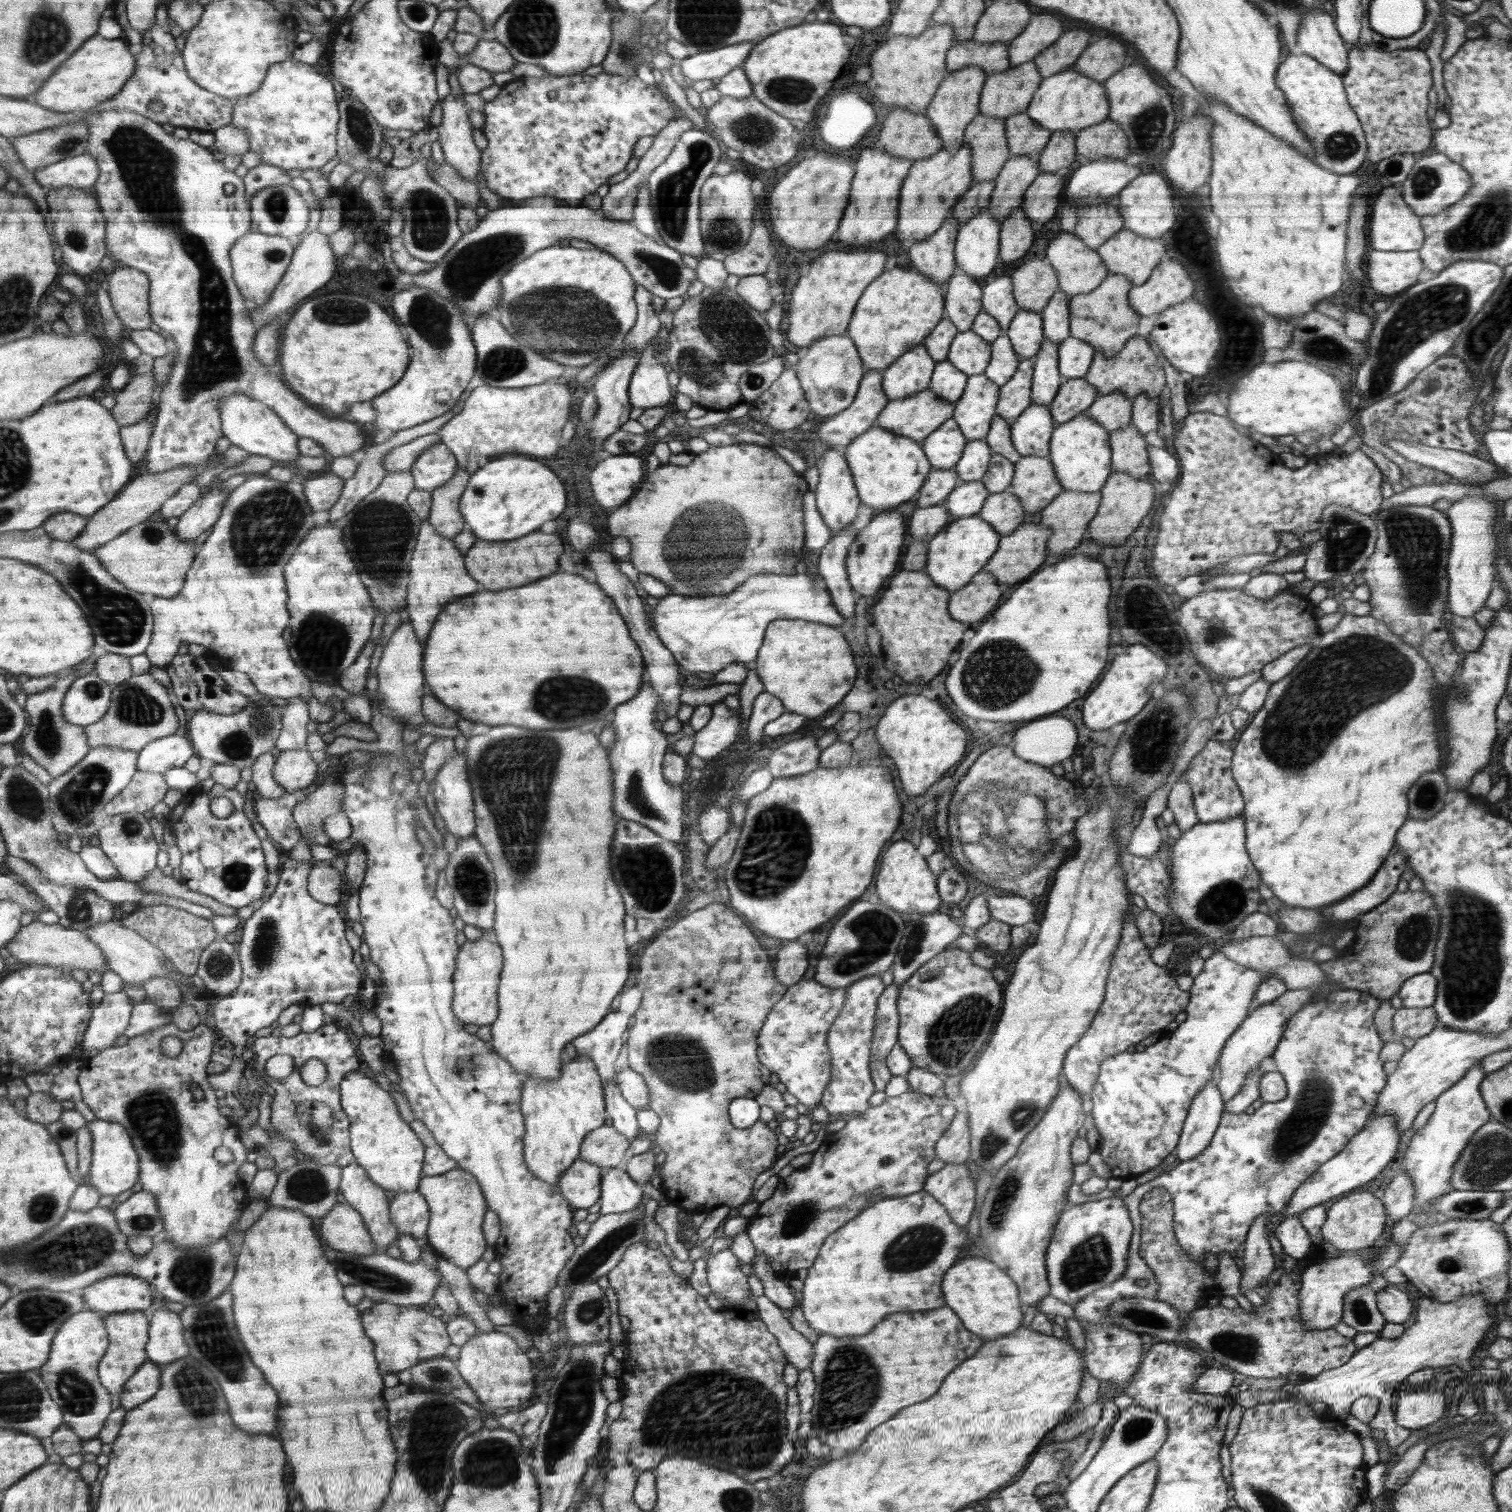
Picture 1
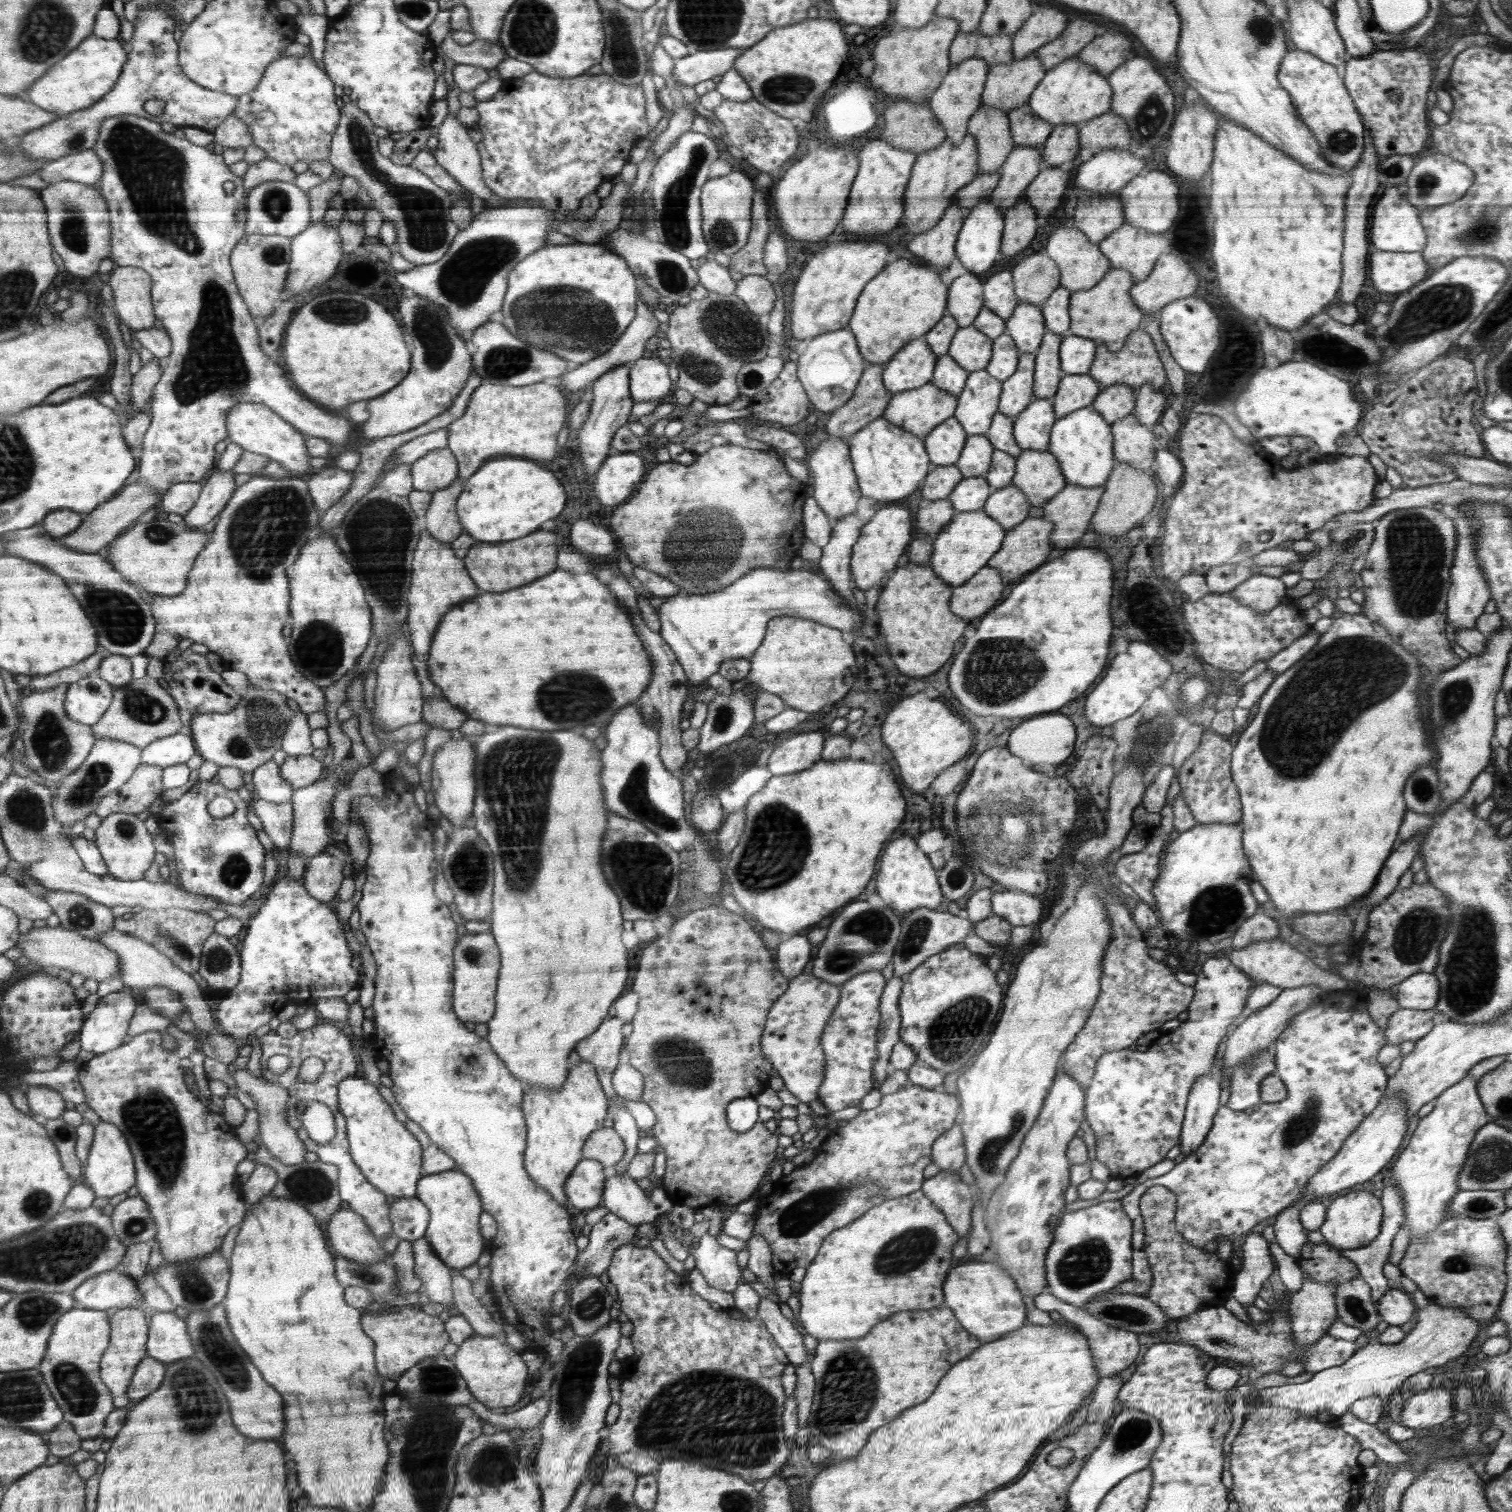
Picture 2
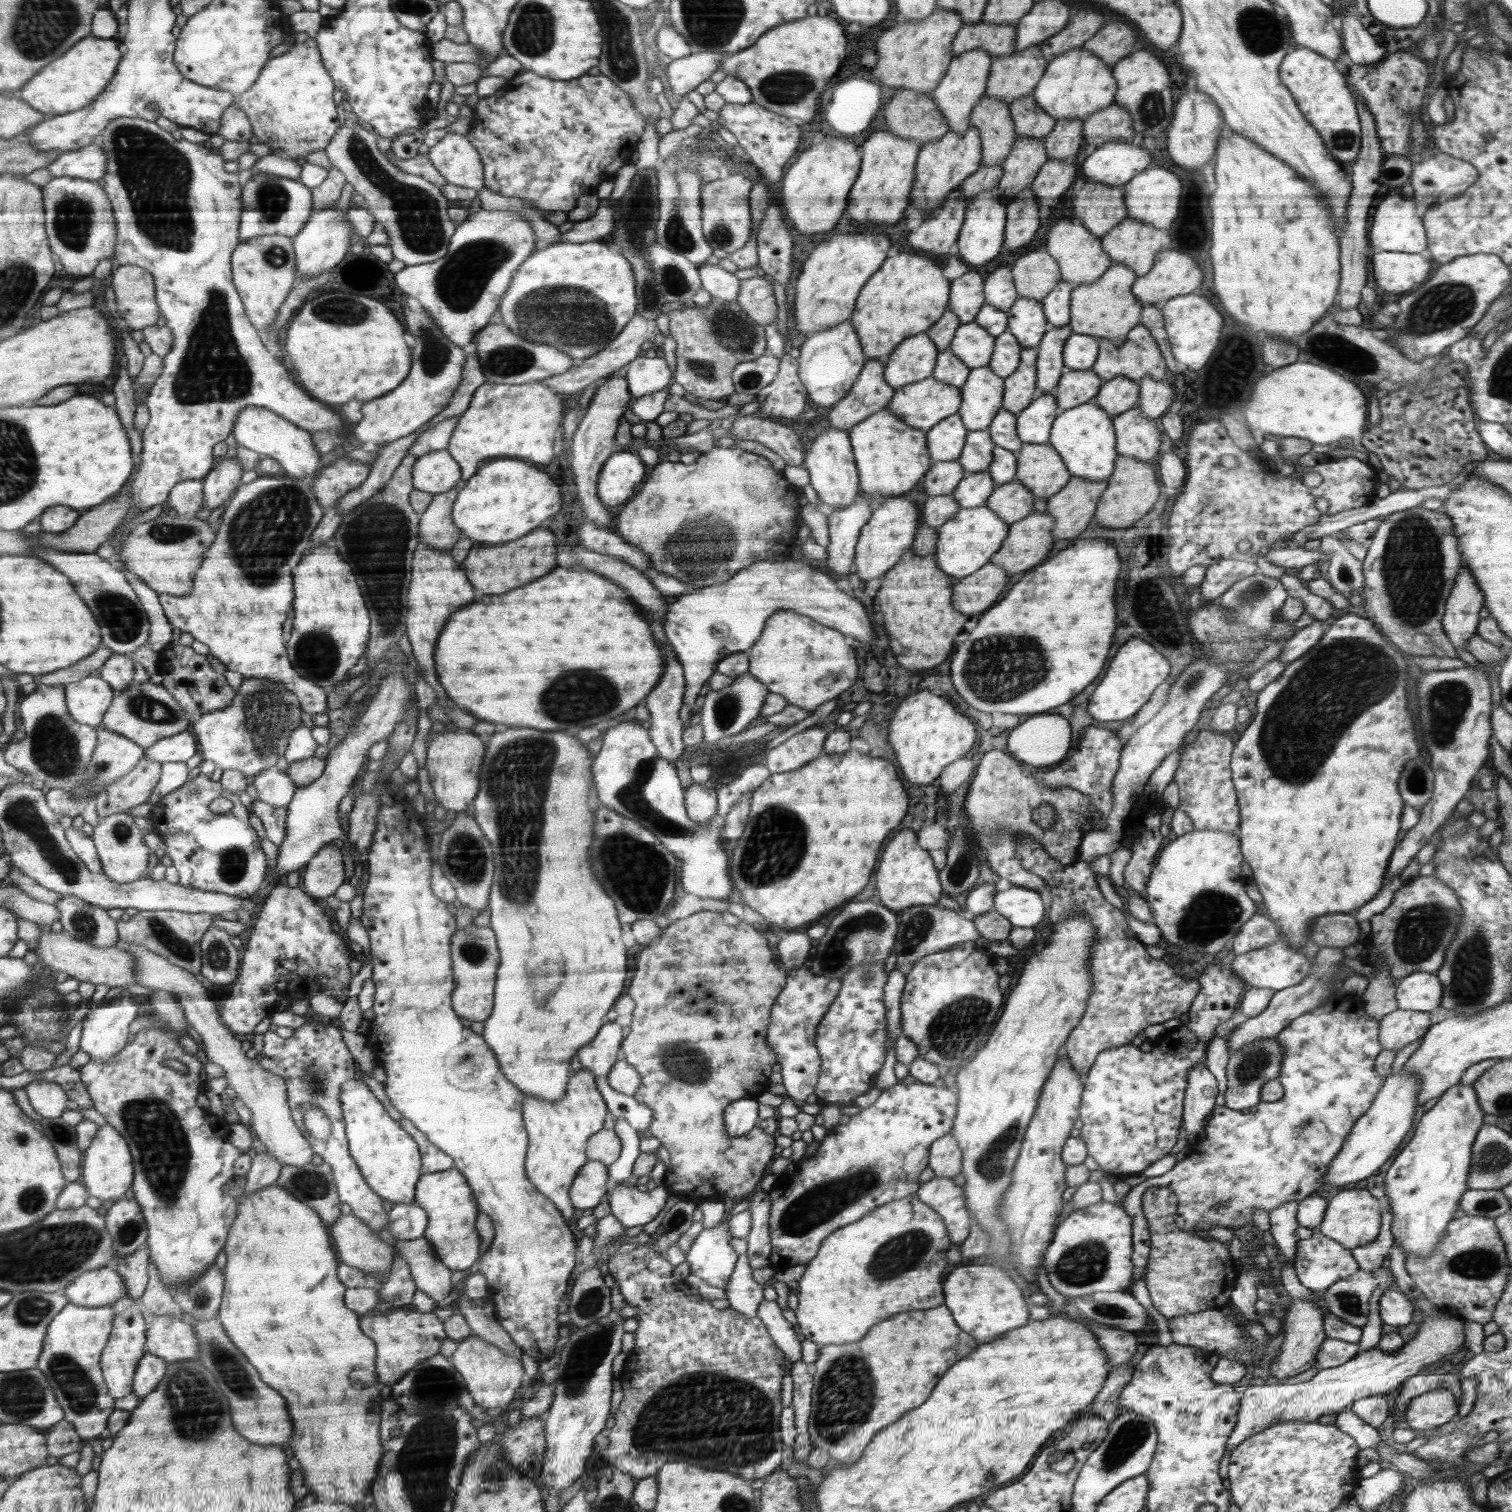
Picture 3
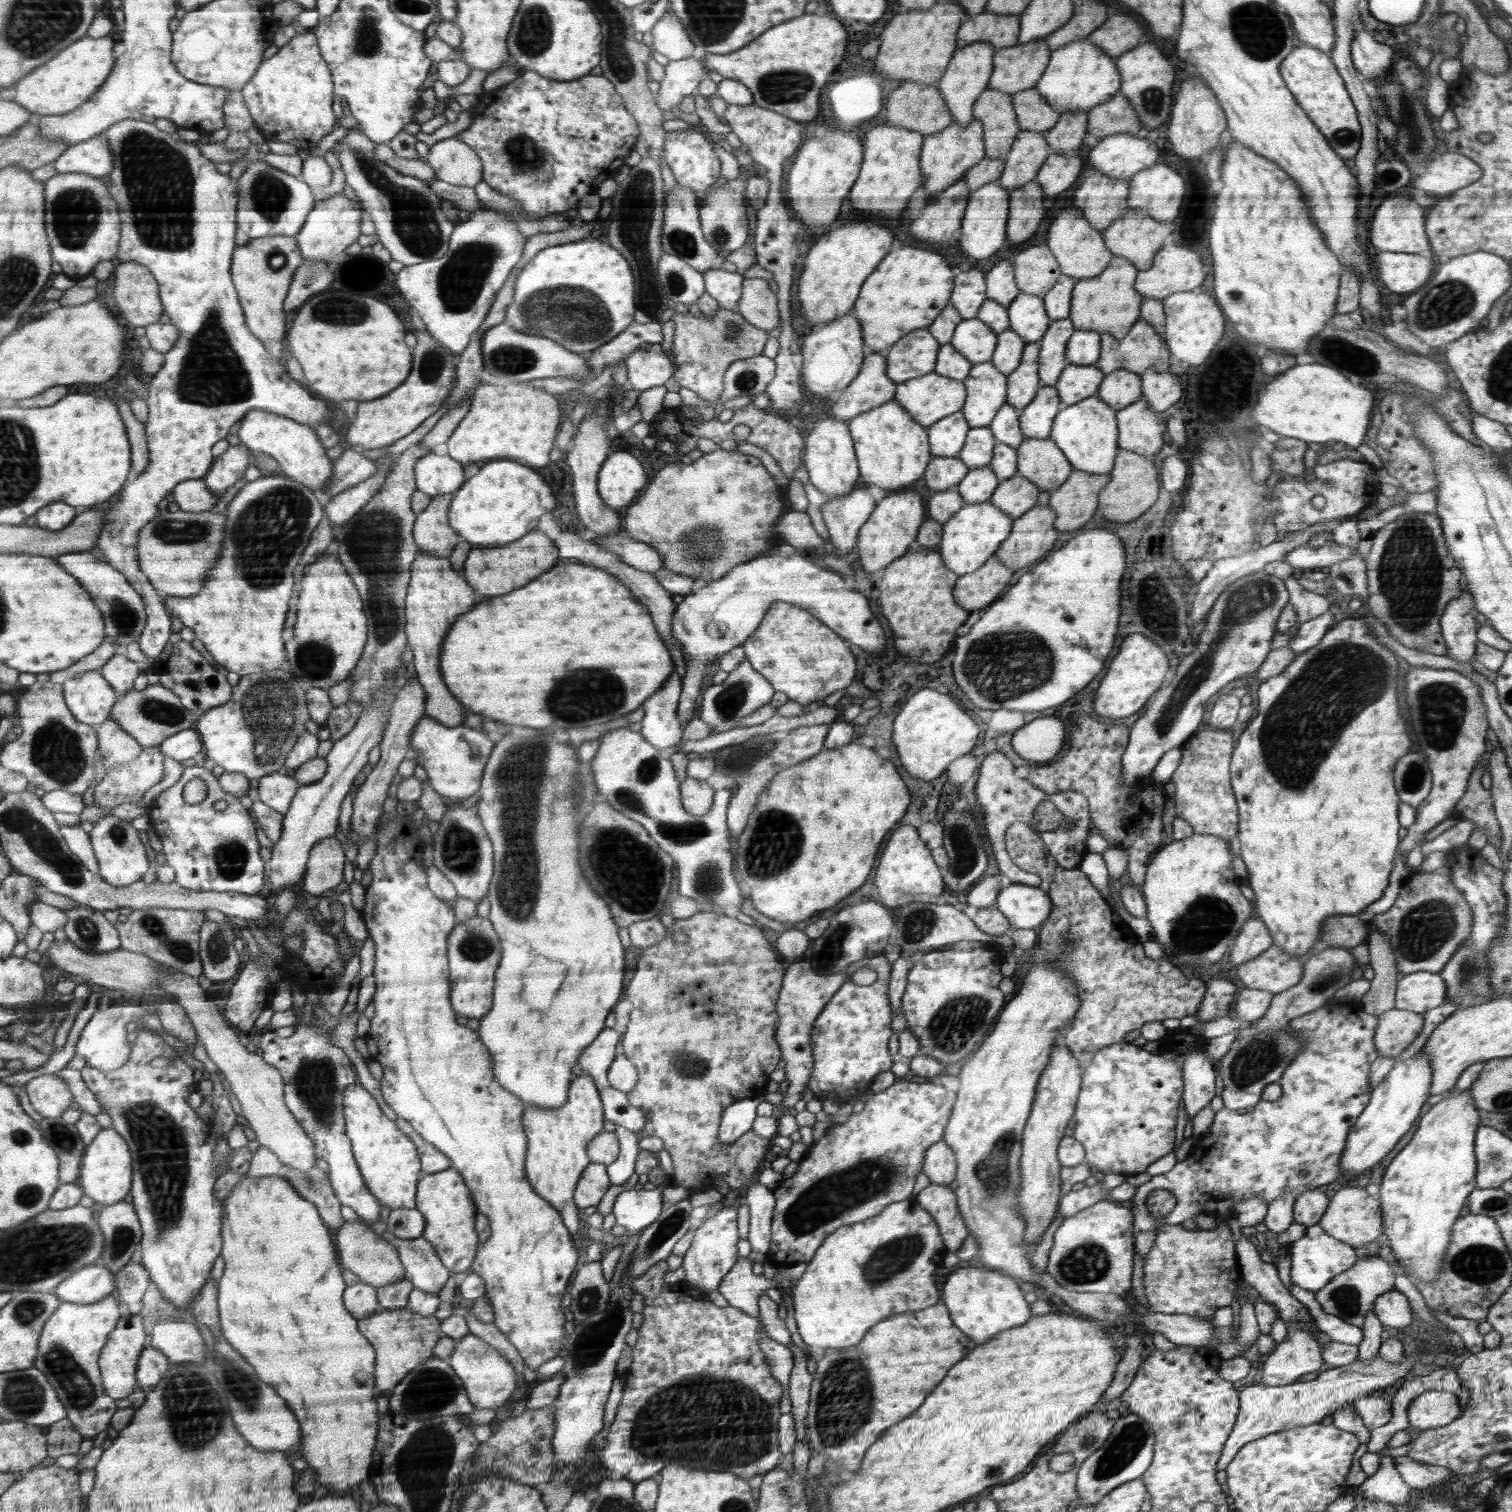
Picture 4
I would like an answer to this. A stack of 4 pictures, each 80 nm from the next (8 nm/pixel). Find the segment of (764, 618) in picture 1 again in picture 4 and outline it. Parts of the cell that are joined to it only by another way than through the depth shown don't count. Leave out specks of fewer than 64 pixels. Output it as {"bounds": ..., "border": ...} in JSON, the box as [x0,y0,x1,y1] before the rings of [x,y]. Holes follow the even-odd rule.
{"bounds":[672,539,886,727],"border":[[[783,539],[774,548],[763,552],[756,558],[735,567],[721,579],[713,580],[696,591],[684,596],[684,600],[677,604],[672,624],[672,635],[684,647],[683,658],[687,660],[687,668],[683,670],[682,688],[677,710],[681,727],[696,718],[696,698],[700,696],[700,688],[706,678],[707,664],[718,661],[718,656],[726,654],[732,648],[742,647],[744,641],[754,634],[762,619],[773,606],[773,603],[787,602],[808,612],[842,638],[862,646],[868,652],[884,650],[886,634],[880,628],[880,622],[874,618],[866,596],[862,596],[856,589],[854,592],[846,586],[840,574],[822,570],[812,564],[806,553],[788,544]],[[710,624],[726,624],[726,636],[720,640],[720,628],[708,630]],[[718,632],[718,636],[710,634]]]}

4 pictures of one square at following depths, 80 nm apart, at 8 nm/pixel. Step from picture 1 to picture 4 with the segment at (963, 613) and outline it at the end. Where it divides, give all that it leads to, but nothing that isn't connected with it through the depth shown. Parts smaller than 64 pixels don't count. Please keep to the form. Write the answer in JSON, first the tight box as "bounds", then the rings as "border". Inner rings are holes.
{"bounds":[954,554,1010,610],"border":[[[994,554],[984,566],[978,568],[978,572],[966,574],[962,580],[958,580],[954,596],[958,596],[958,604],[962,604],[962,608],[978,610],[992,604],[1002,594],[1010,578],[1010,567]]]}

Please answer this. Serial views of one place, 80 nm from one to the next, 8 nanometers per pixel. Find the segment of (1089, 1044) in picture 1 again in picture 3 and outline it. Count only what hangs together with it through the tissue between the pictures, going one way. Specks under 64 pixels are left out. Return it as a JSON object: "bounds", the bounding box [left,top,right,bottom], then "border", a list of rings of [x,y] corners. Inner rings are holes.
{"bounds":[1012,834,1200,1076],"border":[[[1014,834],[1012,845],[1020,864],[1041,876],[1050,886],[1052,904],[1048,910],[1048,927],[1053,927],[1070,915],[1084,915],[1095,928],[1095,943],[1089,958],[1093,992],[1089,996],[1086,1016],[1070,1033],[1062,1050],[1070,1059],[1072,1068],[1080,1076],[1088,1076],[1102,1051],[1129,1045],[1145,1028],[1179,1018],[1188,1012],[1200,983],[1196,979],[1183,979],[1174,973],[1172,966],[1164,959],[1154,959],[1148,955],[1146,945],[1138,940],[1138,935],[1130,928],[1127,915],[1103,897],[1095,873],[1087,861],[1076,860],[1071,865],[1063,865],[1048,856],[1038,841],[1026,835]]]}

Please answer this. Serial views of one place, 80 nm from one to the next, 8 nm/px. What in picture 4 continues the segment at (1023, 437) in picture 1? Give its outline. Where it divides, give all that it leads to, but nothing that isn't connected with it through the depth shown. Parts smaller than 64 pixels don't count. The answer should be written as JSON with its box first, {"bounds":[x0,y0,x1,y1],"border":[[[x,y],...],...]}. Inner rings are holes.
{"bounds":[1020,385,1060,438],"border":[[[1042,385],[1037,390],[1032,402],[1022,409],[1020,431],[1025,438],[1049,438],[1056,422],[1056,416],[1060,414],[1060,396],[1055,385]]]}

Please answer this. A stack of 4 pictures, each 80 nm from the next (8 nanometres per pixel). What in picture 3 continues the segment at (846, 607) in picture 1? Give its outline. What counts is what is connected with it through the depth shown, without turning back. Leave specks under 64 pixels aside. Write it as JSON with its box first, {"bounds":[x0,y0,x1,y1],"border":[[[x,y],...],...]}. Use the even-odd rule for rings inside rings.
{"bounds":[825,493,876,579],"border":[[[863,493],[863,497],[871,503],[864,503],[858,499],[846,508],[827,511],[829,545],[826,547],[828,557],[825,561],[830,573],[842,579],[848,577],[848,570],[854,558],[854,546],[858,542],[858,536],[861,536],[862,527],[873,516],[876,505],[866,493]]]}

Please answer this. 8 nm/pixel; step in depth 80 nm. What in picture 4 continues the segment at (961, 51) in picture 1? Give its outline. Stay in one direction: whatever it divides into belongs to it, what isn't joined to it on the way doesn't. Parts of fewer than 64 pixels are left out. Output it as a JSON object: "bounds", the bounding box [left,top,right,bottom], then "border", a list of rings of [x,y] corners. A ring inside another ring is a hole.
{"bounds":[957,12,1019,52],"border":[[[982,12],[978,16],[971,16],[970,20],[962,24],[957,35],[957,44],[958,48],[964,48],[973,42],[989,42],[997,52],[1016,46],[1019,32],[1019,15]]]}

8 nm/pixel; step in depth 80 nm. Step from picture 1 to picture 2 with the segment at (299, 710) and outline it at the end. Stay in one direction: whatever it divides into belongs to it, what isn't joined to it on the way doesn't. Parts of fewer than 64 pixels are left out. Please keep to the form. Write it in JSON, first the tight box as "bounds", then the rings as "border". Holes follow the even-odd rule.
{"bounds":[282,711,314,756],"border":[[[302,711],[294,712],[288,730],[282,742],[282,749],[290,756],[311,755],[314,747],[310,742],[310,725],[308,725],[307,715]]]}

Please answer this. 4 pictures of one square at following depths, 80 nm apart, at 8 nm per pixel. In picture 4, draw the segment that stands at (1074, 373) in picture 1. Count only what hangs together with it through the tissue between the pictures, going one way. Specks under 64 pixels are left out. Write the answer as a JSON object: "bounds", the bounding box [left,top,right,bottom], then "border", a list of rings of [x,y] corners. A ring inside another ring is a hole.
{"bounds":[1068,330,1101,364],"border":[[[1076,330],[1068,344],[1068,364],[1096,364],[1101,359],[1101,340],[1101,333],[1094,330]]]}

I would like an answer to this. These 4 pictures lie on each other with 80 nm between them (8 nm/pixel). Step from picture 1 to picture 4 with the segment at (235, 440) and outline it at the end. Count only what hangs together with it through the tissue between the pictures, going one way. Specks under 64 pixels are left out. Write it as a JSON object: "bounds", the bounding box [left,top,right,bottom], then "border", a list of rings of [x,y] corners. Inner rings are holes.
{"bounds":[236,411,334,494],"border":[[[250,411],[249,415],[242,420],[236,436],[251,452],[257,450],[276,459],[282,474],[286,477],[293,478],[320,494],[328,490],[329,484],[332,482],[330,476],[333,476],[334,468],[332,468],[332,462],[326,458],[321,440],[312,427],[299,424],[278,413]]]}

